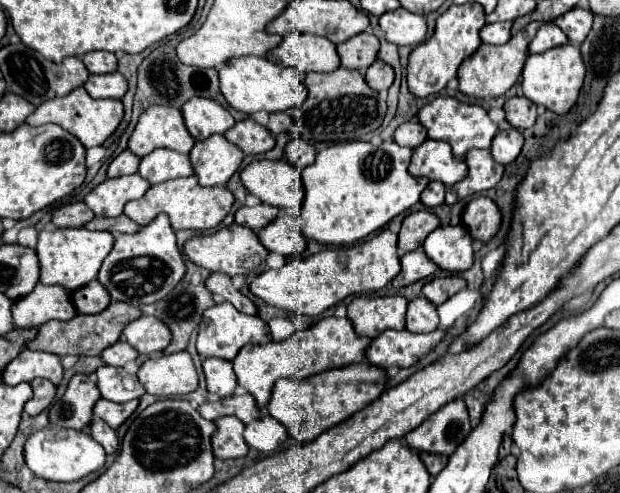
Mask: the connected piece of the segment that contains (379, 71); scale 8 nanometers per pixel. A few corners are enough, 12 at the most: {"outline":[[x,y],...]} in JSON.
{"outline":[[374,61],[366,71],[366,83],[374,91],[388,89],[394,69]]}

